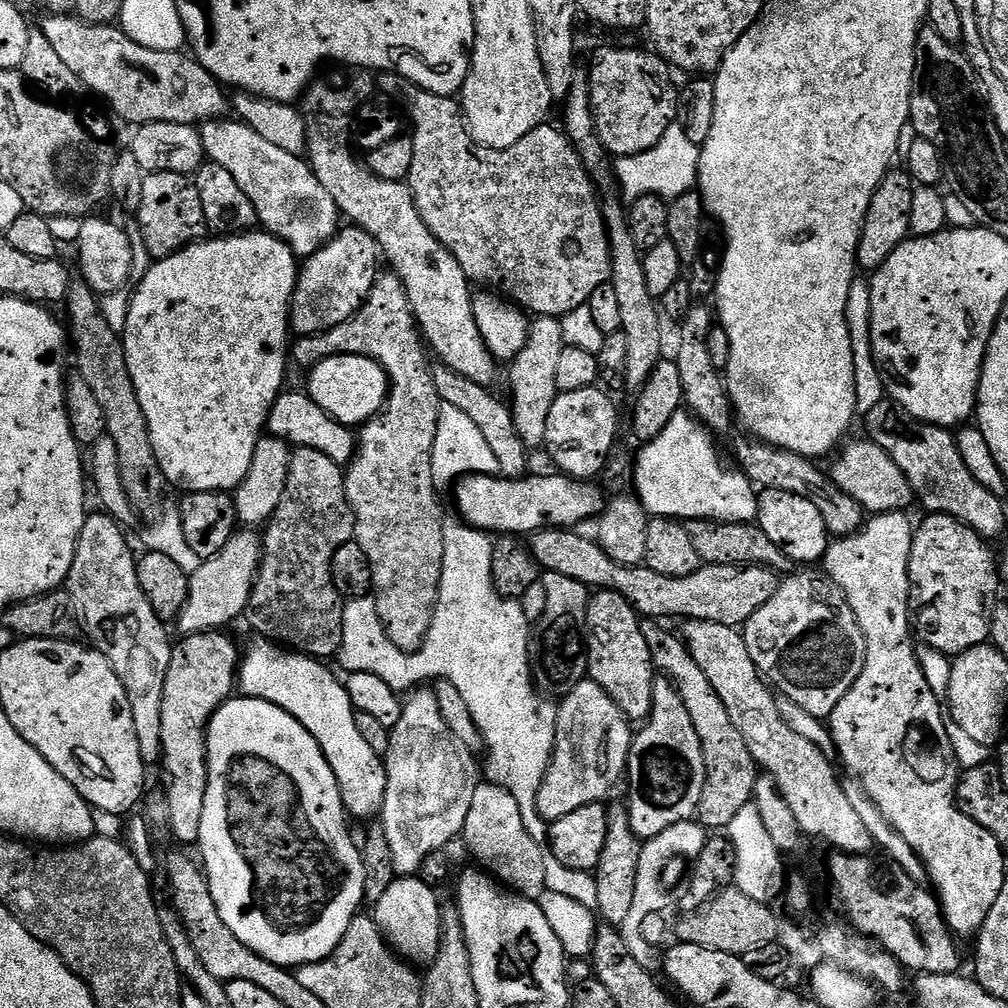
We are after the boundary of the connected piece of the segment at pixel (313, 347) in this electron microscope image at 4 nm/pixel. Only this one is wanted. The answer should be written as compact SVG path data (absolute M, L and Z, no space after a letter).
M395 272L377 275L372 295L357 310L351 320L342 326L334 326L314 336L301 336L291 345L293 357L312 356L323 358L343 354L345 356L369 356L384 368L389 382L388 399L378 415L372 417L358 432L358 447L344 474L344 489L352 516L356 520L355 543L362 546L362 554L370 562L376 613L384 627L384 633L404 652L416 652L430 630L436 599L440 593L442 562L444 561L444 530L440 524L440 504L436 501L438 481L432 469L434 438L438 434L442 401L432 381L433 369L428 368L424 357L426 344L418 331L415 316L408 306L404 284Z

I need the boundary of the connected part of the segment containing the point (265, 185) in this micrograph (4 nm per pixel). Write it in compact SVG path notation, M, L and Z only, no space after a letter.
M236 118L207 120L205 124L199 125L198 131L204 143L207 159L213 164L226 166L226 170L230 170L230 174L234 174L234 182L238 182L238 186L242 186L246 198L250 198L256 211L257 221L262 225L263 231L271 232L283 244L289 244L297 257L312 256L336 235L342 224L342 214L336 208L334 198L330 198L330 194L326 194L322 182L318 182L307 159L290 154L286 150L278 150L278 146L266 142L266 138L262 138L262 134L258 134L253 128Z

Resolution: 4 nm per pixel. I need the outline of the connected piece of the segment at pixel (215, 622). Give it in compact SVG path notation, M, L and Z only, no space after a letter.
M234 531L230 542L226 542L218 554L200 563L198 570L191 573L188 597L178 617L178 625L180 624L184 636L227 629L231 620L236 620L239 616L241 619L247 613L252 587L260 575L262 559L261 537L252 532L255 531Z

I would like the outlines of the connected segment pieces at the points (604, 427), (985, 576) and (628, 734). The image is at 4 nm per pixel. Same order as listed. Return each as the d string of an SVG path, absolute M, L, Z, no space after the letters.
M593 386L586 390L570 390L559 393L556 401L550 406L550 418L546 422L546 438L544 444L552 455L552 460L557 464L563 475L581 482L591 481L599 477L608 466L608 458L612 455L616 444L616 427L620 420L616 417L616 404L600 389L600 386Z
M928 514L918 524L912 538L910 562L908 563L908 610L910 624L917 641L929 644L936 652L945 652L948 658L955 658L961 652L970 650L988 640L990 603L988 599L996 592L998 585L998 560L987 548L985 537L976 533L967 524L952 516Z
M586 678L578 686L568 691L568 695L559 701L556 713L556 741L552 751L552 761L548 763L546 774L542 778L542 786L538 790L536 809L546 822L566 818L574 810L582 810L582 806L599 804L607 801L612 787L621 783L628 771L628 751L632 748L634 735L633 725L622 709L591 678Z

